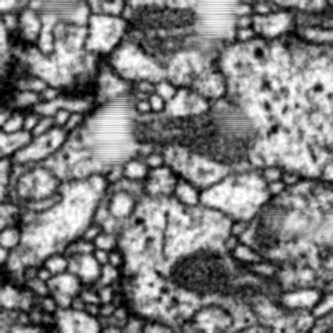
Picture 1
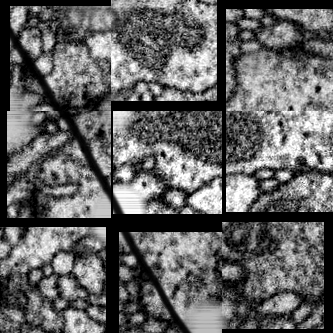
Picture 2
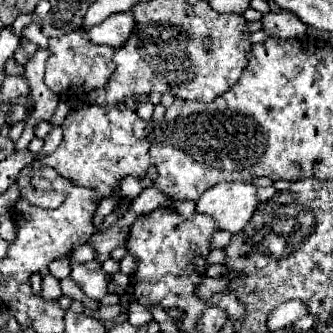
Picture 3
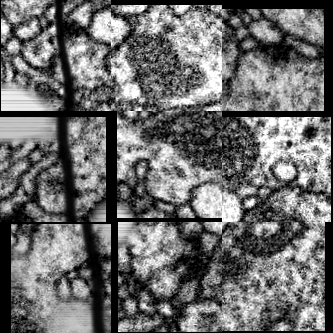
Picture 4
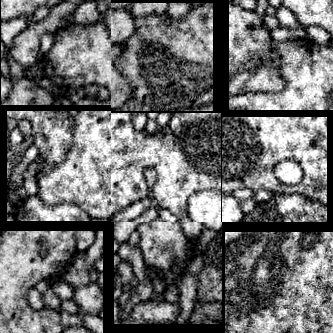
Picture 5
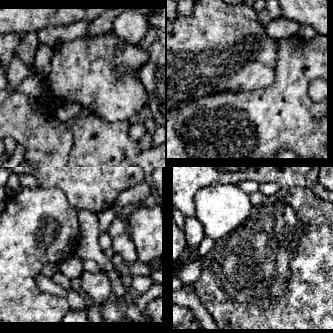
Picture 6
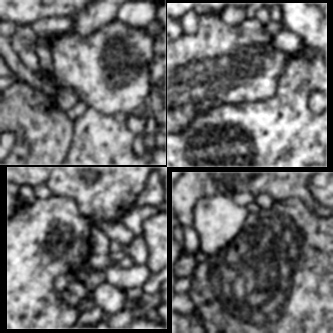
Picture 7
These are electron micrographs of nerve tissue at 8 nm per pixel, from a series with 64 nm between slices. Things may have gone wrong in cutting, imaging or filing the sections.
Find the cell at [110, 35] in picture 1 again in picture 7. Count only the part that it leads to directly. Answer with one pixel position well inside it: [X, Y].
[139, 13]

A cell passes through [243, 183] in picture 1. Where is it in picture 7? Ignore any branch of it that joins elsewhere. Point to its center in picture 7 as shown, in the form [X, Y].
[219, 219]

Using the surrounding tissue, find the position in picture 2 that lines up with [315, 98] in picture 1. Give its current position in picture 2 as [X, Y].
[314, 109]

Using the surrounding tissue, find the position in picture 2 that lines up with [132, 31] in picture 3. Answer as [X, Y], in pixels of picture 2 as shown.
[117, 27]

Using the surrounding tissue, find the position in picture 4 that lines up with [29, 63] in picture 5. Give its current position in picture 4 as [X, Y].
[40, 69]

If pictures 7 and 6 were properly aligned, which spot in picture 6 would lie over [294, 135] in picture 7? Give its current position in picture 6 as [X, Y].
[293, 124]

